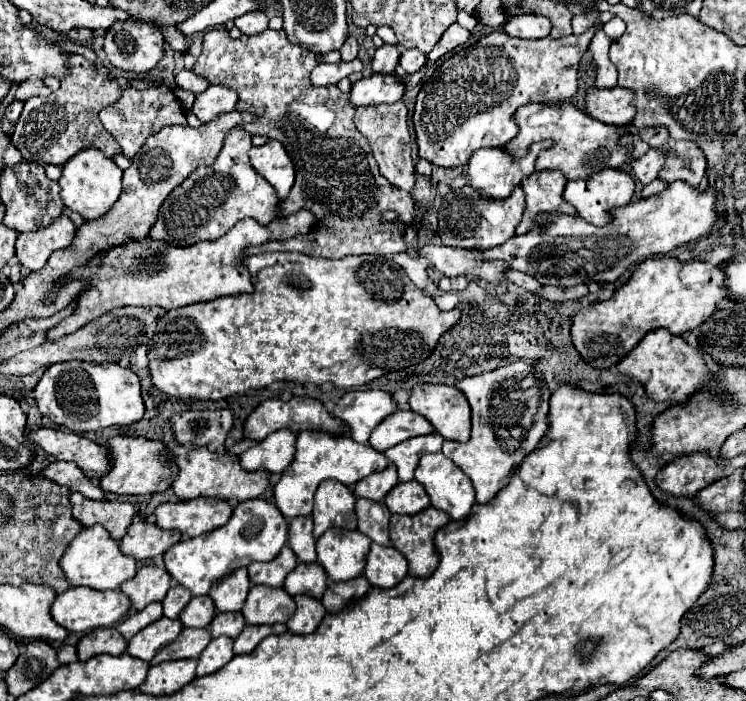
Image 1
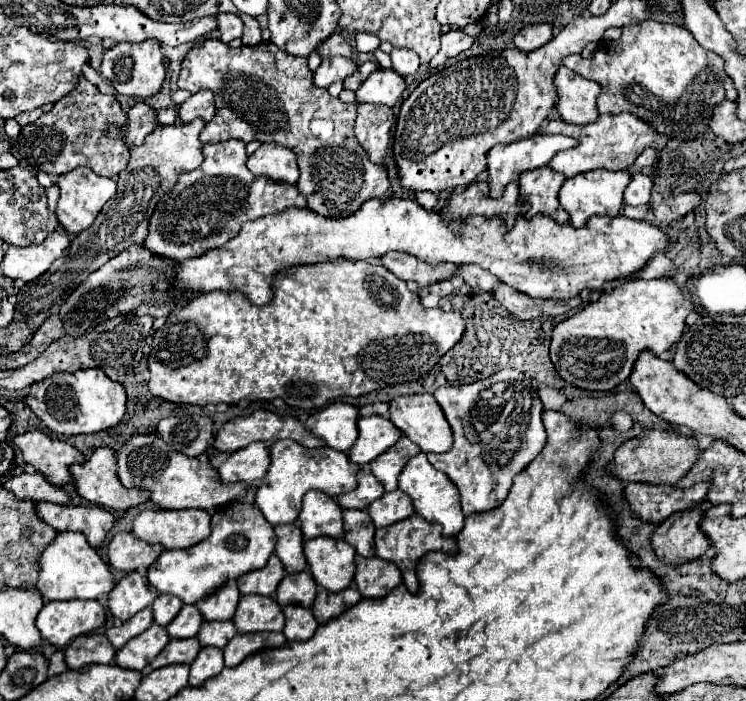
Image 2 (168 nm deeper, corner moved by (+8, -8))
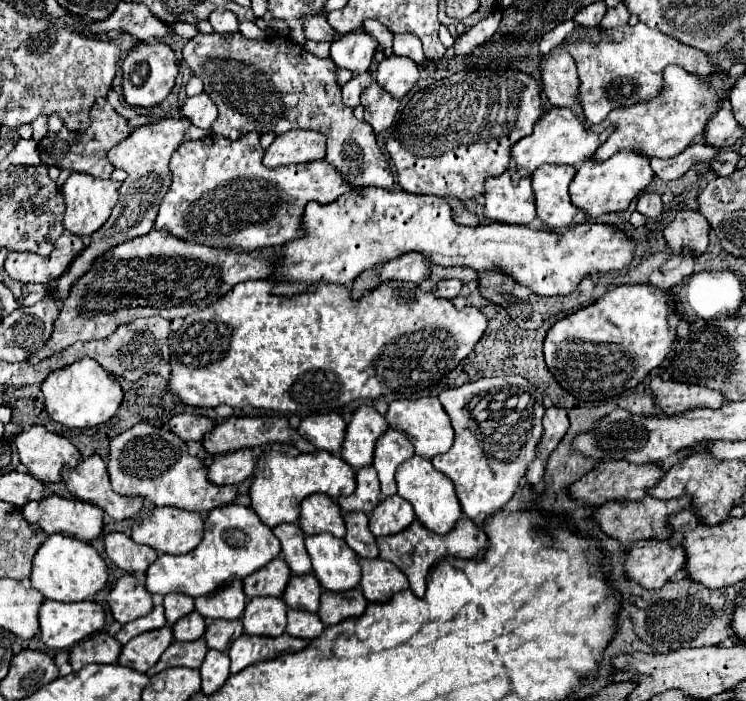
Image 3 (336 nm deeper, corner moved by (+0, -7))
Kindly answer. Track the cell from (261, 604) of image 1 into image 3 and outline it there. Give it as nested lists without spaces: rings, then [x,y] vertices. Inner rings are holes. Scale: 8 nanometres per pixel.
[[[252,598],[242,614],[246,634],[256,636],[280,636],[286,630],[288,606],[282,598]]]

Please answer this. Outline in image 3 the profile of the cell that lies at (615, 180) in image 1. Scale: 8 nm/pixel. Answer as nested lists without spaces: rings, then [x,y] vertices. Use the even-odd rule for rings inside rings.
[[[620,150],[604,162],[584,162],[578,166],[578,172],[570,184],[572,204],[586,212],[588,218],[600,218],[610,212],[622,212],[630,202],[650,184],[654,172],[646,156],[632,154],[630,150]]]

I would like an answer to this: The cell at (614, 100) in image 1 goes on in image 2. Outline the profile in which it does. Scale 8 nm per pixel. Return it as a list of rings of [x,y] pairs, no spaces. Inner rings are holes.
[[[560,65],[554,75],[554,87],[558,95],[556,109],[566,123],[586,125],[598,119],[598,109],[594,107],[598,97],[598,83],[582,79],[578,73]]]

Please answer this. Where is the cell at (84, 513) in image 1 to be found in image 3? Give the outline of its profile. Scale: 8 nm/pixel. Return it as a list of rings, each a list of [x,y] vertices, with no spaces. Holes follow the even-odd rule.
[[[48,496],[44,500],[28,502],[22,508],[22,516],[38,524],[46,534],[66,534],[80,538],[84,542],[92,542],[102,536],[104,530],[104,514],[98,506],[80,502],[74,498]]]

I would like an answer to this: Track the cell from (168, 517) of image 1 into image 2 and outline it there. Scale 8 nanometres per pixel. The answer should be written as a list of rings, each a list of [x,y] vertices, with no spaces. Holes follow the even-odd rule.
[[[146,509],[136,517],[132,533],[140,541],[160,543],[164,549],[188,549],[210,535],[210,515],[202,509],[182,509],[182,511]]]

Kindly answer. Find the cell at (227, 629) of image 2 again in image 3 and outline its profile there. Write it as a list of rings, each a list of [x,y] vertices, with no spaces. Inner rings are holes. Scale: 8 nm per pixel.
[[[208,620],[208,628],[204,634],[204,640],[208,648],[228,652],[234,638],[242,636],[244,628],[240,620]]]

